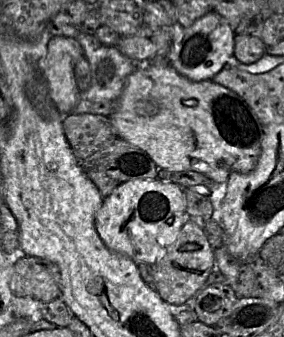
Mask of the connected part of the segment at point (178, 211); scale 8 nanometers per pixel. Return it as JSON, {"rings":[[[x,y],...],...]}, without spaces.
{"rings":[[[158,178],[138,179],[120,184],[109,196],[103,198],[102,205],[96,213],[95,227],[100,239],[109,250],[128,257],[136,264],[155,265],[175,242],[182,226],[189,220],[183,188]]]}

